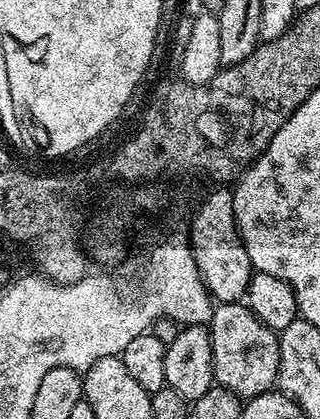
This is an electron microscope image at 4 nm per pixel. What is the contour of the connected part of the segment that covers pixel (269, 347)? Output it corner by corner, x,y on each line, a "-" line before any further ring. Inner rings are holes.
223,302
215,305
208,323
212,340
214,381
243,400
260,396
275,389
280,368
278,334
270,330
242,302

